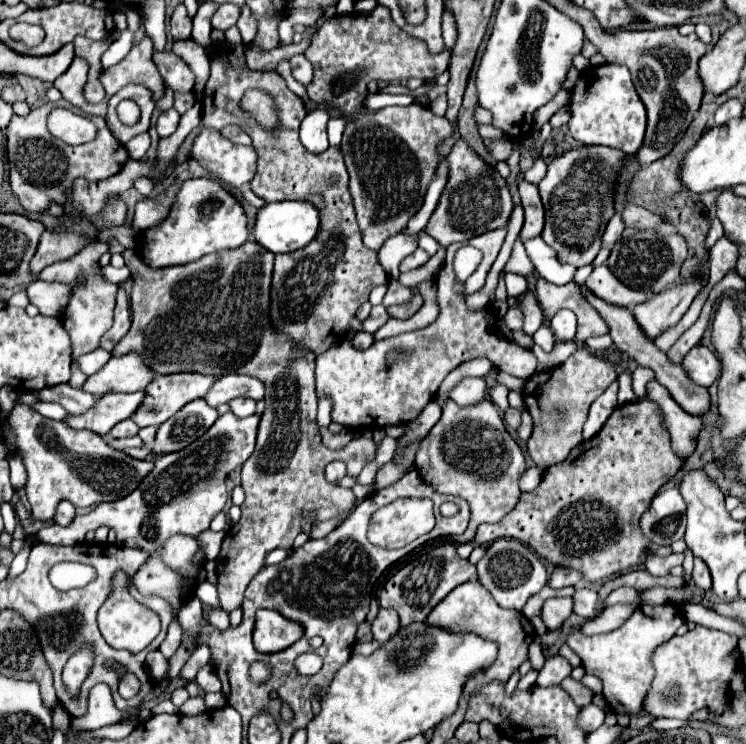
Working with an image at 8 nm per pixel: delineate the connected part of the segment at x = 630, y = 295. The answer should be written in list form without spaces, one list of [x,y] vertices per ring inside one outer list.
[[[597,266],[593,268],[591,276],[585,282],[587,292],[593,292],[593,296],[599,296],[601,300],[605,300],[607,304],[613,306],[623,306],[633,310],[637,304],[643,304],[647,300],[645,292],[635,292],[627,286],[623,286],[611,272],[607,266]]]

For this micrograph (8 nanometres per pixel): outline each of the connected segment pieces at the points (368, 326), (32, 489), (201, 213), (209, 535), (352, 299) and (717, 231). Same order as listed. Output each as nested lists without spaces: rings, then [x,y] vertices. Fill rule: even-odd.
[[[383,304],[373,306],[373,310],[371,310],[369,318],[363,322],[363,330],[373,334],[373,332],[375,332],[377,328],[381,328],[381,326],[383,326],[387,320],[389,320],[389,312],[387,312],[387,308],[385,308]]]
[[[27,404],[15,406],[9,416],[1,414],[1,418],[7,418],[17,434],[17,450],[21,452],[27,468],[27,498],[31,514],[37,520],[49,522],[61,500],[69,500],[75,508],[85,508],[123,498],[133,492],[153,468],[147,460],[135,460],[111,448],[103,436],[87,430],[75,430],[65,422],[45,418]]]
[[[209,178],[185,180],[171,206],[169,220],[159,228],[145,230],[141,236],[141,258],[153,268],[169,264],[187,264],[205,254],[241,246],[249,238],[247,214],[237,196]]]
[[[213,530],[203,532],[203,536],[201,536],[201,544],[203,544],[203,550],[207,552],[207,554],[205,554],[207,560],[215,560],[215,558],[217,558],[223,538],[225,538],[225,532],[213,532]]]
[[[215,54],[211,58],[211,78],[205,86],[201,104],[201,126],[221,130],[223,126],[237,124],[251,136],[253,148],[259,154],[257,174],[251,180],[251,188],[259,198],[265,202],[309,200],[321,214],[319,234],[309,246],[285,256],[275,256],[269,308],[273,330],[293,340],[291,360],[299,360],[309,352],[317,356],[347,336],[351,320],[369,300],[369,292],[389,282],[387,272],[377,260],[377,252],[365,248],[361,240],[361,230],[357,226],[353,198],[349,192],[349,174],[341,150],[339,146],[329,146],[321,154],[309,152],[299,140],[299,124],[305,114],[303,100],[287,88],[285,80],[277,72],[257,72],[249,70],[247,66],[235,68],[225,54]],[[249,88],[261,88],[273,96],[273,102],[277,104],[277,116],[281,120],[277,136],[269,136],[265,128],[261,128],[249,116],[249,112],[241,108],[241,96],[245,96]],[[329,176],[337,178],[333,186],[327,184]]]
[[[713,218],[713,220],[711,220],[711,228],[709,228],[709,232],[707,232],[707,238],[705,238],[705,250],[711,250],[713,244],[715,244],[719,238],[723,238],[723,236],[725,236],[725,230],[721,228],[721,220]]]

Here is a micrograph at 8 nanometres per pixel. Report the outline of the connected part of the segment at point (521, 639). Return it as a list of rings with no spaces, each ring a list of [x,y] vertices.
[[[479,580],[461,584],[459,588],[455,588],[449,596],[445,596],[445,600],[441,600],[441,604],[437,604],[437,608],[433,608],[433,612],[427,616],[427,620],[433,626],[449,628],[451,632],[475,632],[475,634],[499,644],[499,654],[497,654],[495,664],[491,668],[487,668],[487,672],[479,672],[467,682],[463,696],[461,696],[461,698],[465,698],[465,702],[469,702],[477,692],[481,692],[483,684],[487,684],[487,682],[501,680],[505,684],[511,678],[511,674],[525,660],[529,660],[529,644],[535,638],[535,630],[533,630],[531,622],[517,610],[497,608],[497,602],[493,600],[493,596],[489,596],[489,590]]]

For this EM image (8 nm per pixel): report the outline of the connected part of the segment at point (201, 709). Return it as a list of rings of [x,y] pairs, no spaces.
[[[189,698],[179,710],[181,710],[181,714],[187,714],[187,716],[199,716],[199,714],[207,712],[207,706],[205,706],[203,698]]]

